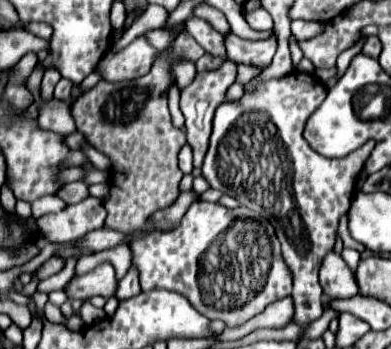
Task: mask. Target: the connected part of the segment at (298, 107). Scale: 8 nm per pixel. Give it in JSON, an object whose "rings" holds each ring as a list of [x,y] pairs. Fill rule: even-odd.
{"rings":[[[293,71],[285,77],[273,79],[269,83],[263,83],[257,87],[253,95],[243,95],[239,101],[233,103],[221,103],[215,111],[215,127],[211,133],[211,145],[203,161],[203,177],[209,181],[213,189],[223,191],[225,195],[235,197],[241,205],[269,217],[273,223],[277,237],[281,241],[281,253],[285,259],[285,265],[291,271],[293,277],[293,309],[295,315],[291,323],[305,325],[323,313],[323,289],[317,279],[317,271],[321,265],[321,259],[325,257],[325,251],[333,249],[335,235],[337,235],[337,223],[343,213],[347,213],[351,197],[355,193],[353,179],[363,169],[369,153],[375,147],[375,141],[369,139],[359,149],[351,151],[345,157],[329,159],[313,151],[307,141],[303,139],[303,127],[307,117],[323,103],[327,95],[327,87],[311,73]]]}

